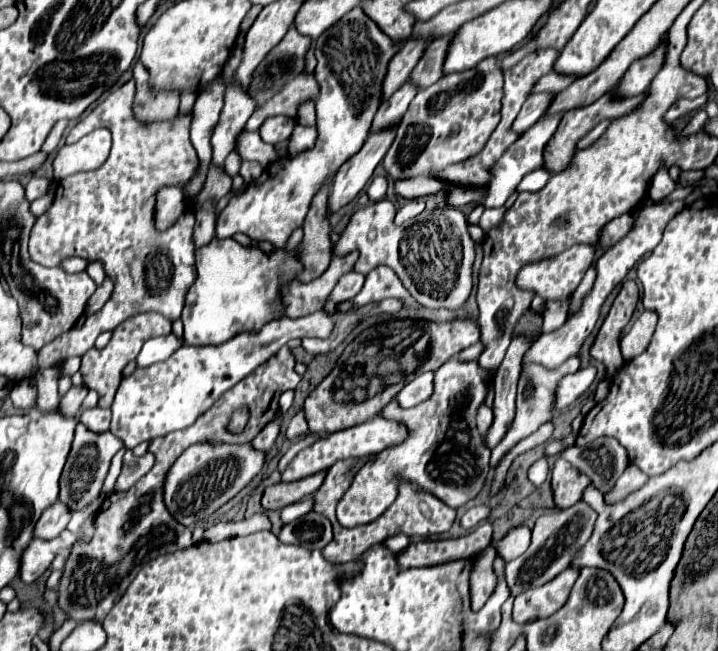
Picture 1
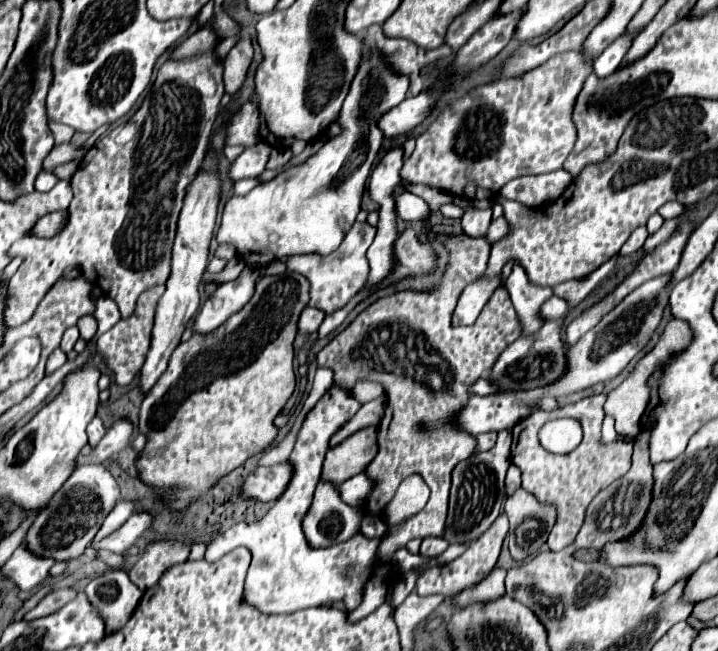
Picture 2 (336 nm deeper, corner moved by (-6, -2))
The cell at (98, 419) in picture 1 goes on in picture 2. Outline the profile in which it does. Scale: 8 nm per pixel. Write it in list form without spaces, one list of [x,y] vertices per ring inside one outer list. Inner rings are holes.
[[[93,418],[91,420],[91,424],[87,426],[87,436],[89,436],[89,446],[95,446],[101,438],[103,438],[103,434],[105,434],[105,426],[103,426],[103,422],[101,422],[101,418]]]

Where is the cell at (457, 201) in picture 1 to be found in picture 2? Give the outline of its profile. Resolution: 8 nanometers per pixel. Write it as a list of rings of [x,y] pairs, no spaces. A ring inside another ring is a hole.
[[[399,192],[395,196],[395,214],[405,222],[421,222],[427,216],[427,204],[409,192]]]

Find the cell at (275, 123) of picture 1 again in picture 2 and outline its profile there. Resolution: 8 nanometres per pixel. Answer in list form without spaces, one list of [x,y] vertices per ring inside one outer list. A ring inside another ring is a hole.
[[[257,142],[251,148],[245,148],[245,152],[231,164],[229,168],[229,178],[233,182],[239,182],[243,178],[255,178],[265,170],[265,164],[269,160],[269,144]]]

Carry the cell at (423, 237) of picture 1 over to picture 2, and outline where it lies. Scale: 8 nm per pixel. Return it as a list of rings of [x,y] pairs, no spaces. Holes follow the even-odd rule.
[[[355,222],[347,232],[347,236],[343,238],[341,246],[329,256],[293,256],[285,262],[287,272],[297,272],[309,280],[309,296],[311,296],[309,306],[319,308],[323,312],[333,312],[345,306],[359,290],[363,290],[370,271],[366,252],[375,234],[376,228],[369,226],[367,222],[363,224]]]

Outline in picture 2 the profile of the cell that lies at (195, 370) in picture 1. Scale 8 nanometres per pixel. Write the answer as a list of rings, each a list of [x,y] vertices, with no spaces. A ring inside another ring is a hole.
[[[119,420],[111,426],[111,430],[101,438],[101,442],[91,450],[89,456],[79,454],[79,458],[75,460],[75,468],[85,466],[85,464],[103,464],[109,456],[121,452],[125,446],[129,446],[131,442],[131,432],[133,426],[129,420]]]

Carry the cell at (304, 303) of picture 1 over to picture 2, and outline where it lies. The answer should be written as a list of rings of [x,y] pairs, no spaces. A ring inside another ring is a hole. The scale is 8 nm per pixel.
[[[307,306],[307,308],[301,312],[301,318],[299,318],[299,332],[301,332],[301,334],[317,332],[317,328],[321,326],[323,316],[325,316],[325,312],[317,312],[317,308]]]

